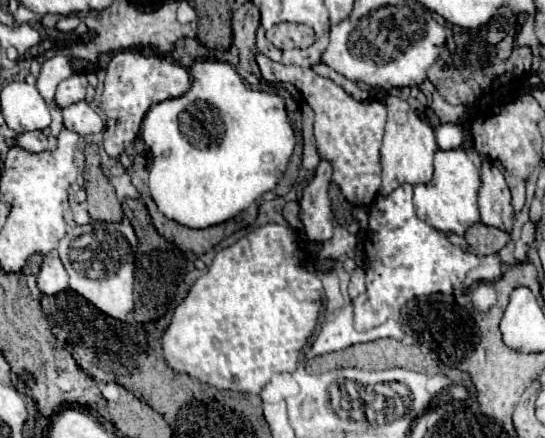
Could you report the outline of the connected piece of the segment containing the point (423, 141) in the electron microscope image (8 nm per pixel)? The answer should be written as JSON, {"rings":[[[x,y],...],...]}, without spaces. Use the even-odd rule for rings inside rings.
{"rings":[[[386,96],[384,100],[388,108],[388,124],[386,124],[386,136],[382,144],[382,186],[380,194],[388,196],[396,186],[400,184],[424,184],[432,180],[432,160],[434,152],[438,150],[433,127],[422,120],[415,110],[408,106],[406,100],[400,100],[396,96]]]}

